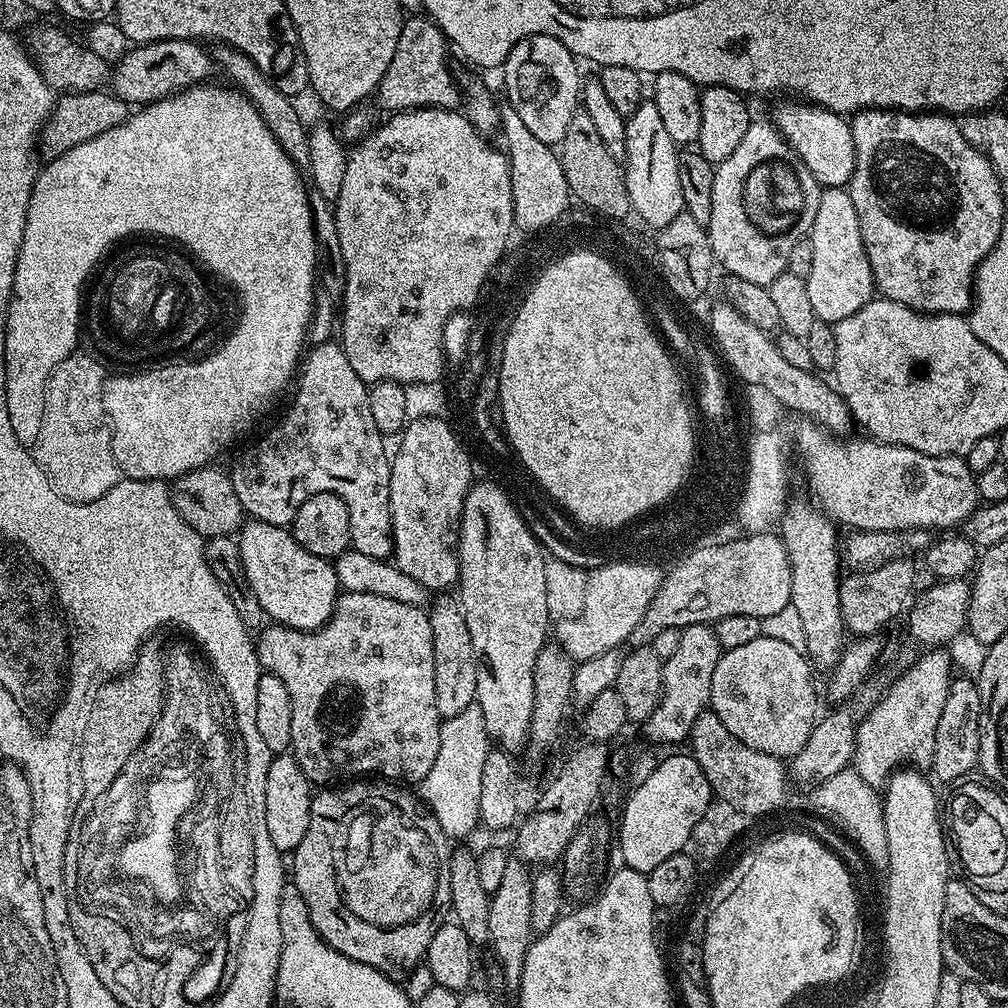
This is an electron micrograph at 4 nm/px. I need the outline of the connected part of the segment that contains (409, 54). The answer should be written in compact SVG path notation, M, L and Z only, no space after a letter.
M419 14L420 16L409 15L402 26L402 34L398 38L398 50L394 50L394 58L390 58L390 66L386 66L386 74L382 74L382 82L376 88L374 93L374 101L380 108L385 108L385 113L391 114L393 112L408 112L411 108L451 108L455 109L462 100L462 88L456 80L452 77L452 68L448 65L448 52L450 53L450 45L448 39L444 37L444 31L439 28L436 21L429 18L427 15Z

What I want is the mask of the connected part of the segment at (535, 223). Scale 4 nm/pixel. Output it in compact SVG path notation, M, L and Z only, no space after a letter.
M505 103L500 108L499 131L504 132L503 151L508 158L510 186L514 202L513 224L520 221L524 228L538 228L547 224L555 216L563 217L569 211L568 168L560 161L557 149L551 144L542 142L522 122L518 110Z

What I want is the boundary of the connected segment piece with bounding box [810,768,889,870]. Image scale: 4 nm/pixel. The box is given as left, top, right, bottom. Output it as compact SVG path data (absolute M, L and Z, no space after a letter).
M847 768L815 785L811 792L813 806L834 816L869 862L880 870L885 869L889 860L889 839L886 837L883 799L879 791L870 787L855 769Z

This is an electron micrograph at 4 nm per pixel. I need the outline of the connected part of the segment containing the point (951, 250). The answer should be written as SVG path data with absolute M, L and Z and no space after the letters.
M865 108L851 117L852 137L854 138L854 174L846 185L850 194L850 202L854 202L854 210L858 210L858 222L862 230L862 242L866 246L866 254L870 258L870 270L874 274L876 292L885 300L902 302L907 308L913 308L921 314L938 312L954 312L964 314L974 303L974 285L976 283L976 267L986 254L998 242L1000 231L1006 226L1004 220L1004 192L1002 181L992 169L992 164L979 147L976 148L964 137L957 121L947 114L939 112L897 112L894 108Z

